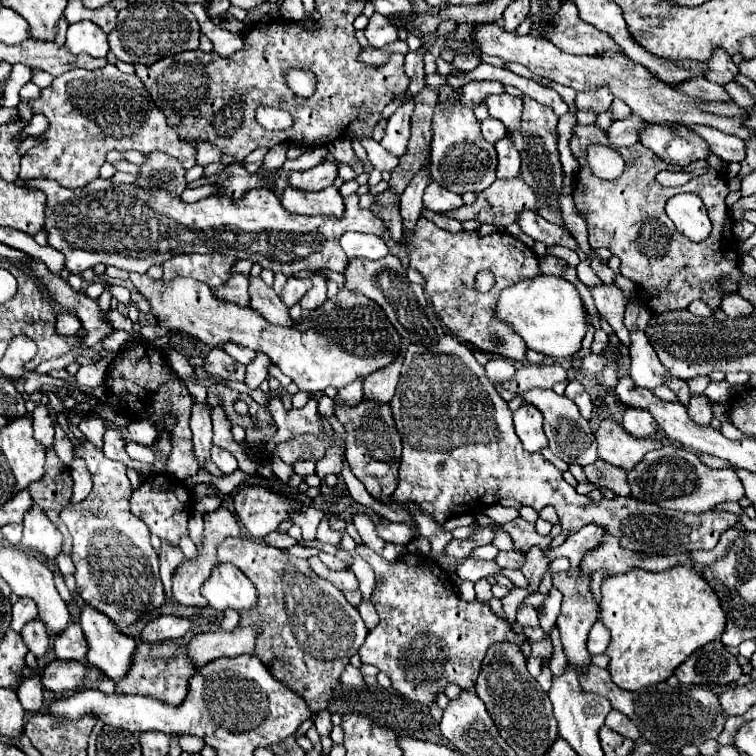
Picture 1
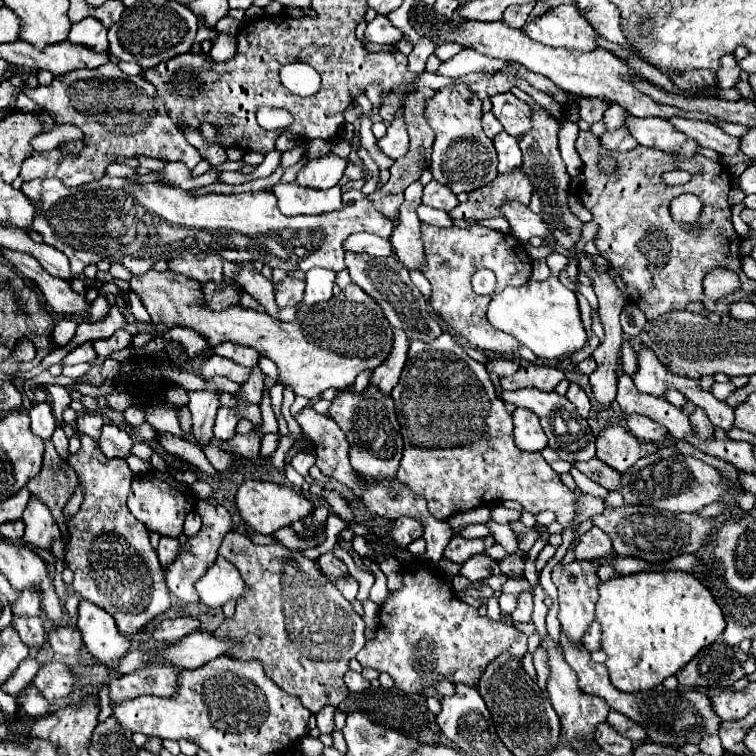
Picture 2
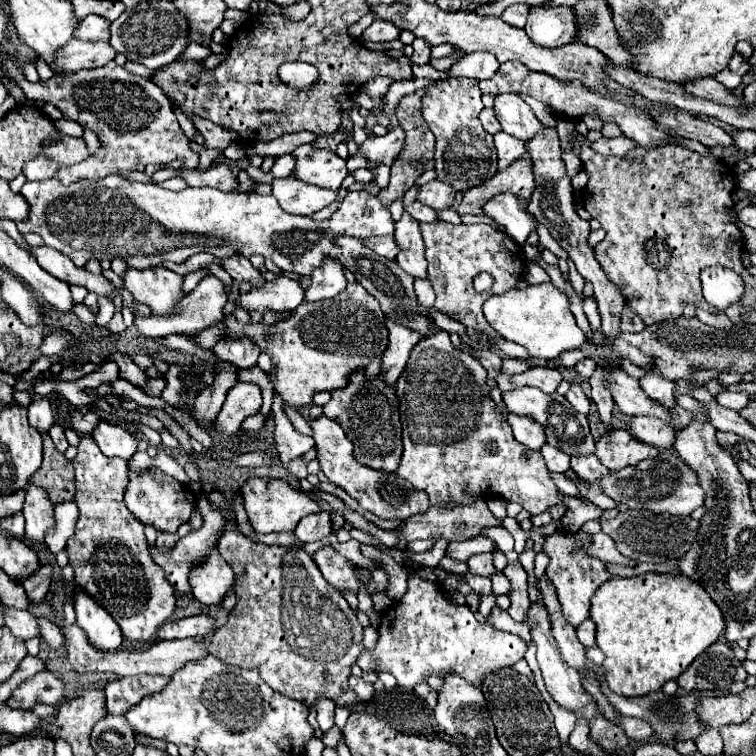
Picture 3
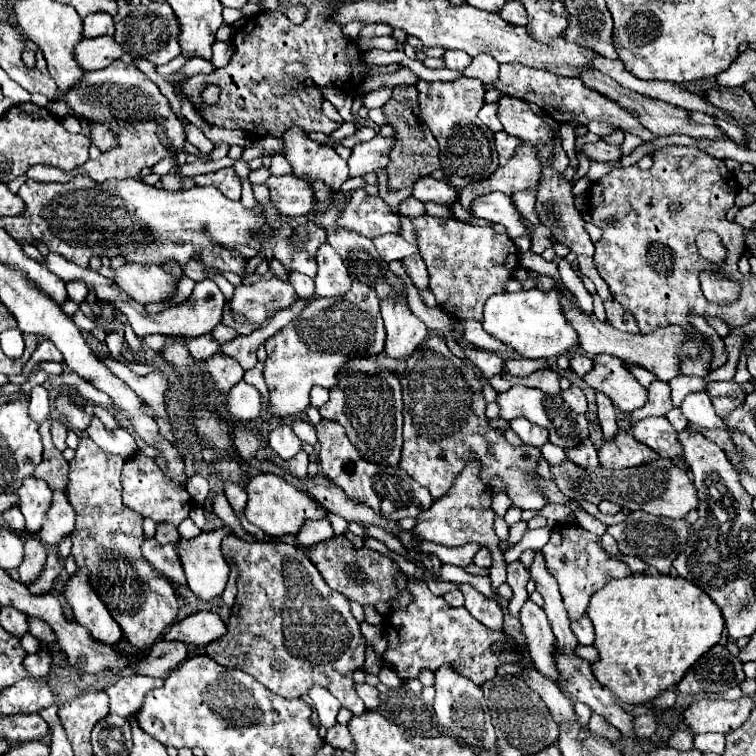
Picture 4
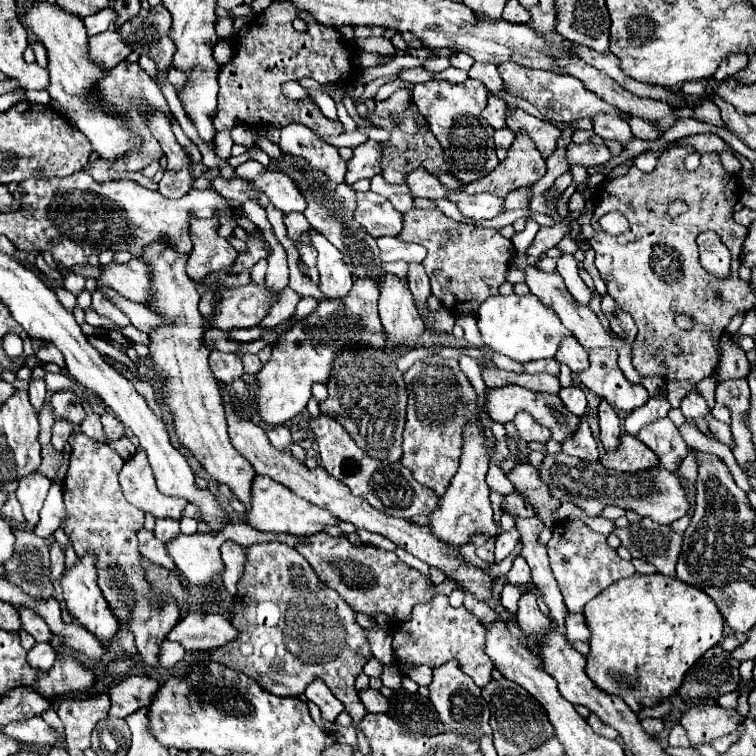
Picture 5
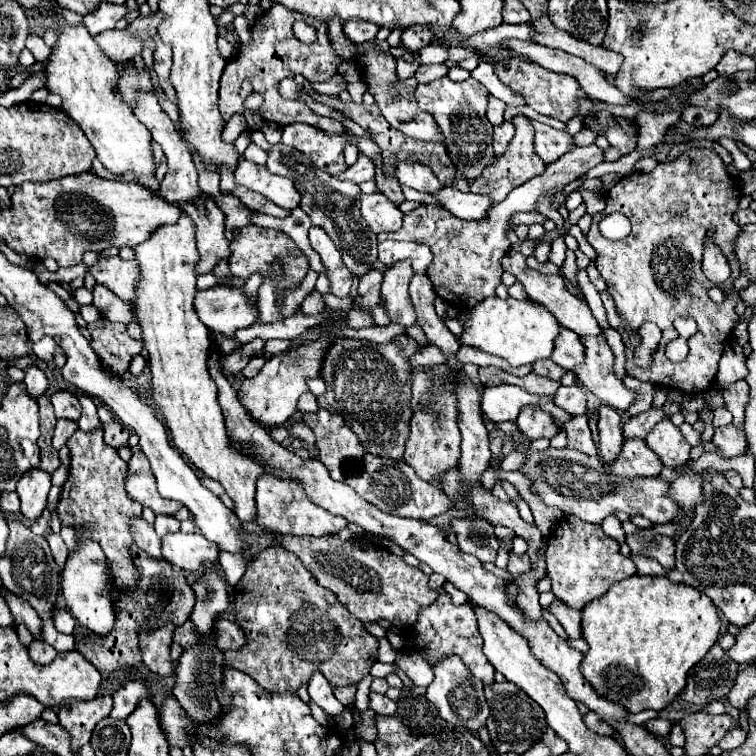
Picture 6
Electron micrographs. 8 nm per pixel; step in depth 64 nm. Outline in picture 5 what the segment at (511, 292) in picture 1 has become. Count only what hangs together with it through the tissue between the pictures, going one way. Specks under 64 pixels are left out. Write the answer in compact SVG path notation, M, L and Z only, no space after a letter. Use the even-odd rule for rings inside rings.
M490 296L476 312L476 324L486 348L504 354L516 362L532 362L540 358L554 358L560 342L572 334L562 326L552 308L540 304L536 296Z

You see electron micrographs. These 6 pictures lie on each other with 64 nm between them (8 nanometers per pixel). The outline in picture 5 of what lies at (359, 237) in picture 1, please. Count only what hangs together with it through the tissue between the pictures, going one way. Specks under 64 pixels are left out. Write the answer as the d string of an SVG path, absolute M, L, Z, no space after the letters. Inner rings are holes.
M378 238L378 248L380 248L380 260L382 262L394 262L394 260L404 260L404 262L416 262L422 264L428 250L420 244L410 244L410 242L402 242L398 238Z

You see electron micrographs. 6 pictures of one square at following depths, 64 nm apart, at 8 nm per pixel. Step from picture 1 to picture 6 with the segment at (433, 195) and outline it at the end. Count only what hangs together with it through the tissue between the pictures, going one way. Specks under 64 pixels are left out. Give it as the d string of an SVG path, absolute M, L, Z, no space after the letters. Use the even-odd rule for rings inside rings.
M410 160L398 162L396 178L400 180L402 186L410 186L420 192L436 192L442 188L442 184L436 180L434 172L420 162L410 162Z

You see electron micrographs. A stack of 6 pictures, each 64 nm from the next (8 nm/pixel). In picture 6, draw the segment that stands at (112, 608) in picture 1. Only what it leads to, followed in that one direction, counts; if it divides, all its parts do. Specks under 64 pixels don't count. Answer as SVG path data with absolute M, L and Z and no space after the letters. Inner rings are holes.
M100 428L92 432L76 430L66 446L70 448L72 462L68 480L64 482L60 492L58 516L62 524L68 524L76 530L86 522L94 522L96 526L92 530L84 530L84 534L92 536L104 550L110 568L110 586L130 588L132 584L136 584L136 568L132 568L128 552L130 544L134 542L132 536L128 536L128 520L132 520L132 516L140 516L142 506L136 500L132 500L124 488L128 464L118 456L114 448L110 448L104 442ZM166 624L160 630L144 630L144 636L140 636L140 648L144 654L146 668L164 678L174 674L174 662L170 658L172 632L174 626Z

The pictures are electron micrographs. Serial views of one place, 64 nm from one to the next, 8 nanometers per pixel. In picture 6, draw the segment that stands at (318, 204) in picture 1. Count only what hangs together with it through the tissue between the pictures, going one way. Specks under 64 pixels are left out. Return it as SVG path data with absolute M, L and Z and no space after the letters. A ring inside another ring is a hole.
M244 158L240 160L234 176L236 176L238 186L250 188L250 190L266 196L276 206L288 208L288 210L298 208L300 194L296 192L294 184L288 178L270 174L264 166L260 166L256 162L250 162L250 160L244 160Z

